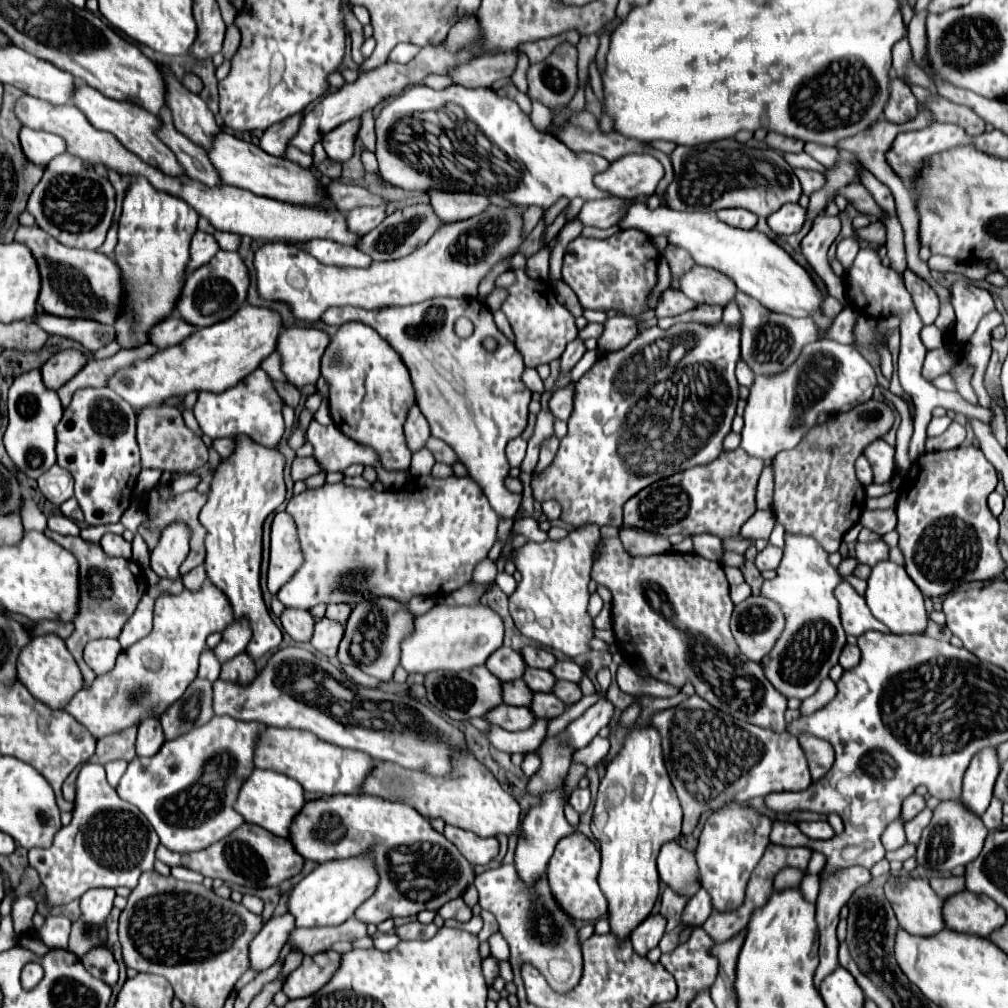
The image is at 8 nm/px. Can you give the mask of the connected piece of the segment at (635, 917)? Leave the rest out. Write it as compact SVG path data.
M641 725L627 733L619 753L607 765L607 773L601 779L597 791L597 803L593 809L591 821L593 837L599 841L601 847L601 871L599 871L599 885L609 901L609 921L611 931L619 937L629 937L629 931L643 921L659 895L659 873L655 867L659 849L665 841L679 839L681 835L681 805L667 775L663 763L663 749L661 749L661 735L653 725Z

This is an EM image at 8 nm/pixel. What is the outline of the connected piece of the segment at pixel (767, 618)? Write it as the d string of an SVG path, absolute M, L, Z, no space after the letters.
M751 595L735 605L731 617L731 633L739 651L757 663L771 651L783 625L785 617L779 607L761 595Z

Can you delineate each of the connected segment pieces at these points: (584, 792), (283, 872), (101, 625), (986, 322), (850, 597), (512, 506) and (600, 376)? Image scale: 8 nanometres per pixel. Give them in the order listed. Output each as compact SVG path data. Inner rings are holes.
M577 789L573 791L571 799L569 799L569 805L579 813L583 815L589 807L591 807L591 791L589 789Z
M251 823L241 825L239 831L233 831L229 837L221 839L219 843L195 853L173 853L167 847L159 845L157 859L169 867L183 865L193 871L199 871L205 877L211 877L211 879L221 877L225 883L233 883L233 885L241 885L249 889L277 887L283 881L299 875L305 865L305 859L295 851L295 845L291 843L291 839L271 835L269 831L263 831L263 827L255 827Z
M45 529L45 535L71 551L79 561L79 605L77 615L73 619L73 633L65 639L67 649L71 651L73 659L77 661L79 669L83 671L83 647L91 639L103 639L103 637L119 637L123 623L129 619L129 615L135 611L139 599L143 597L147 589L147 579L143 569L139 569L129 559L117 559L105 555L101 545L87 543L81 537L67 537L59 535L51 529Z
M993 311L993 313L985 315L985 319L979 323L975 335L971 337L969 345L965 347L965 359L975 369L971 385L977 393L977 397L979 397L981 407L991 407L989 395L985 391L985 371L987 371L989 357L991 357L991 331L997 325L1001 325L1001 313L999 311Z
M841 583L835 589L835 597L839 601L839 609L841 609L841 623L847 635L863 635L865 631L881 631L881 633L889 633L887 625L883 625L881 621L877 621L873 617L873 613L869 611L865 599L849 585L849 583Z
M429 299L417 305L407 307L389 307L381 311L367 311L359 307L331 307L323 313L325 325L343 325L349 321L361 321L369 327L373 327L403 359L411 373L417 405L425 419L429 421L430 432L433 437L445 441L459 457L459 461L467 467L469 477L483 489L485 497L489 499L491 507L495 509L499 519L513 519L519 505L521 495L511 493L505 487L505 479L509 477L511 465L505 457L505 447L513 437L519 437L521 431L527 425L527 405L531 401L531 391L523 383L521 375L525 371L523 357L515 349L513 343L507 341L507 337L497 329L491 311L487 311L487 305L475 301L475 299ZM457 317L469 317L475 325L475 331L467 339L459 339L453 331L453 323ZM495 337L499 347L495 353L487 353L483 349L483 339Z
M723 321L717 325L675 323L671 329L667 329L667 333L659 327L643 329L627 347L615 353L599 355L597 363L575 385L569 431L561 439L553 463L541 475L533 475L535 499L557 499L563 507L561 519L577 527L589 523L621 525L623 503L637 491L651 485L653 481L717 459L723 451L723 437L731 431L731 421L739 401L739 383L735 379L735 367L741 359L739 337L739 327L725 325ZM671 337L681 337L689 347L685 359L681 359L677 365L667 365L665 357L661 357L661 351L653 355L653 343L657 339ZM651 405L655 405L657 411L651 409ZM667 405L673 409L671 419L665 415L669 409Z

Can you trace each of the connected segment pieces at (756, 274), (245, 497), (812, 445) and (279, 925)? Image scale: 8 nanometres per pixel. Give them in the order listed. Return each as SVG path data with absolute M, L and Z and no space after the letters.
M643 201L627 203L627 213L619 219L619 229L639 229L649 237L665 235L669 245L683 247L695 265L711 267L723 275L727 275L739 291L749 297L755 297L761 305L775 313L787 313L791 317L807 317L811 315L819 329L831 325L821 313L821 295L811 281L809 273L795 263L789 253L785 253L775 241L771 241L765 233L755 229L743 231L731 225L725 225L715 213L697 213L697 211L673 211L669 207L659 207L655 211L649 209Z
M245 435L237 437L235 441L237 441L235 453L227 461L221 461L213 473L209 499L201 509L199 521L207 531L205 535L207 579L225 593L225 597L233 607L235 621L245 619L249 623L253 637L245 653L253 661L259 661L269 651L275 651L283 641L283 633L269 617L261 597L259 567L261 567L263 521L285 501L285 481L283 481L285 459L275 449L267 449L247 439Z
M867 401L859 407L853 407L845 413L835 413L827 423L813 427L807 435L799 441L795 449L781 451L771 461L773 479L775 479L775 495L773 495L773 515L775 523L783 525L791 535L811 535L827 553L839 549L843 535L859 521L863 507L865 507L865 487L855 477L855 461L863 453L867 445L875 439L883 437L893 425L893 411L883 401Z
M285 913L283 917L269 919L249 943L249 969L255 973L269 969L277 961L291 929L293 917L289 913Z

